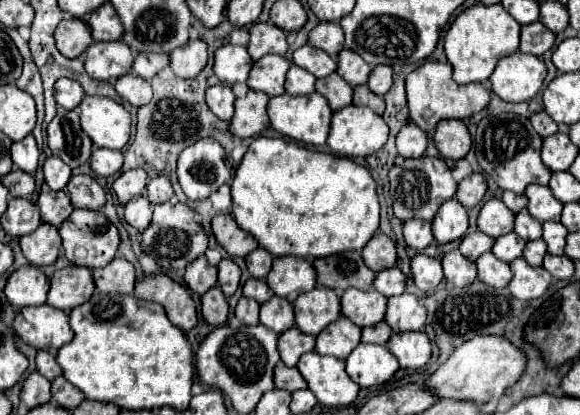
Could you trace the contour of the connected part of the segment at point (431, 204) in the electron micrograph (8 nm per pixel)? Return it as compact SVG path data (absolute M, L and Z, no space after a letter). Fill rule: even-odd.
M419 157L419 159L405 159L401 167L393 167L389 171L391 181L391 199L393 199L393 213L401 221L407 219L425 219L433 221L439 207L451 199L457 191L457 183L451 175L451 169L445 159L441 157Z

